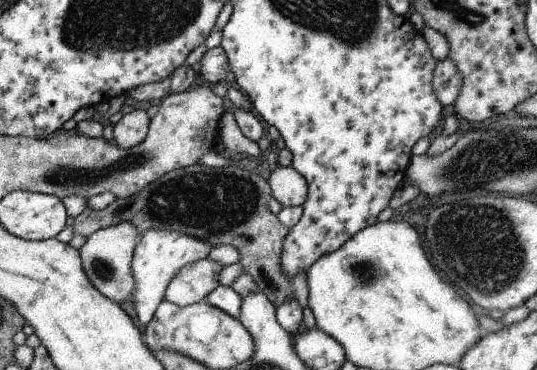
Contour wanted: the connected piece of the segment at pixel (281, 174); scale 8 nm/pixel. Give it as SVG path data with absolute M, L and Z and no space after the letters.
M280 166L268 177L271 194L283 207L303 207L307 198L307 181L292 166Z

